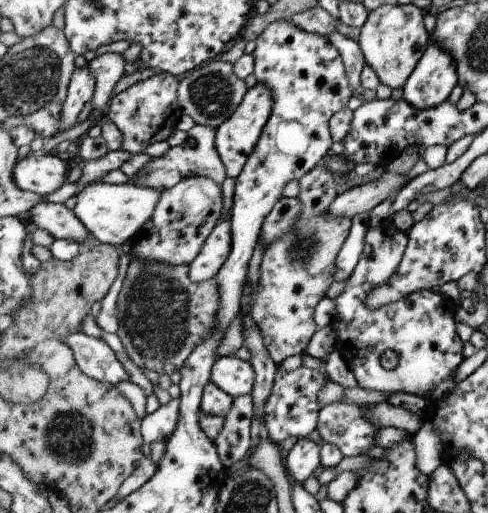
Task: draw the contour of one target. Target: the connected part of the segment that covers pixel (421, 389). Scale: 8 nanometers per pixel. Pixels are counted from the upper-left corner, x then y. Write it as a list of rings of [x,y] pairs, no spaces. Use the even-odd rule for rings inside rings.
[[[386,219],[378,227],[369,228],[365,243],[366,252],[363,253],[362,260],[346,281],[344,291],[334,299],[338,309],[338,317],[332,325],[337,331],[338,352],[347,361],[347,365],[353,369],[359,387],[363,389],[377,390],[383,393],[385,391],[387,393],[406,392],[418,394],[424,398],[426,398],[424,394],[428,393],[429,399],[447,401],[447,397],[451,397],[451,393],[459,385],[459,382],[453,381],[453,374],[466,358],[463,356],[464,342],[461,341],[461,337],[457,335],[457,329],[455,329],[455,306],[440,292],[423,290],[414,293],[411,297],[403,297],[403,301],[391,303],[386,308],[369,309],[365,301],[369,299],[370,293],[379,285],[389,283],[389,277],[393,277],[398,272],[408,246],[408,233],[397,229],[395,223]],[[389,349],[398,354],[398,366],[391,370],[381,367],[381,357]]]

